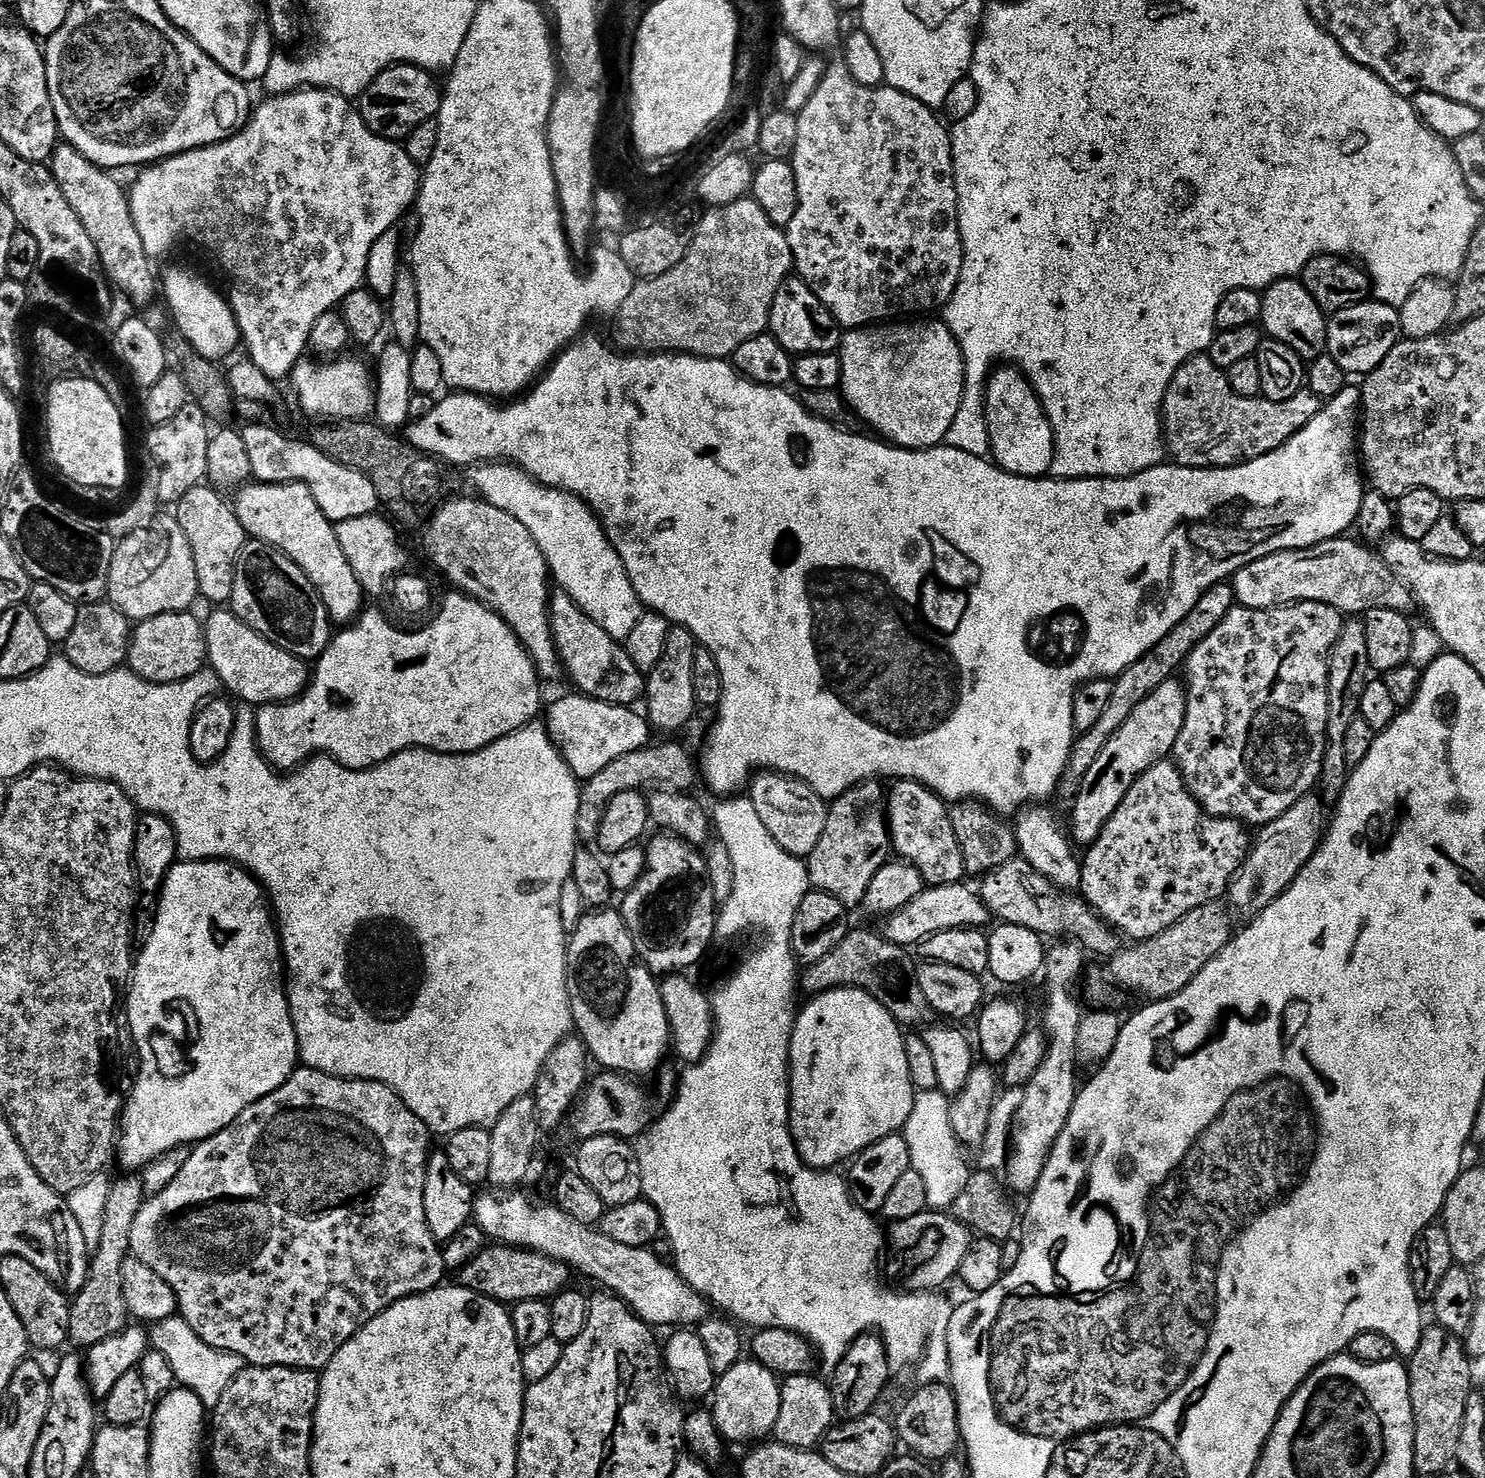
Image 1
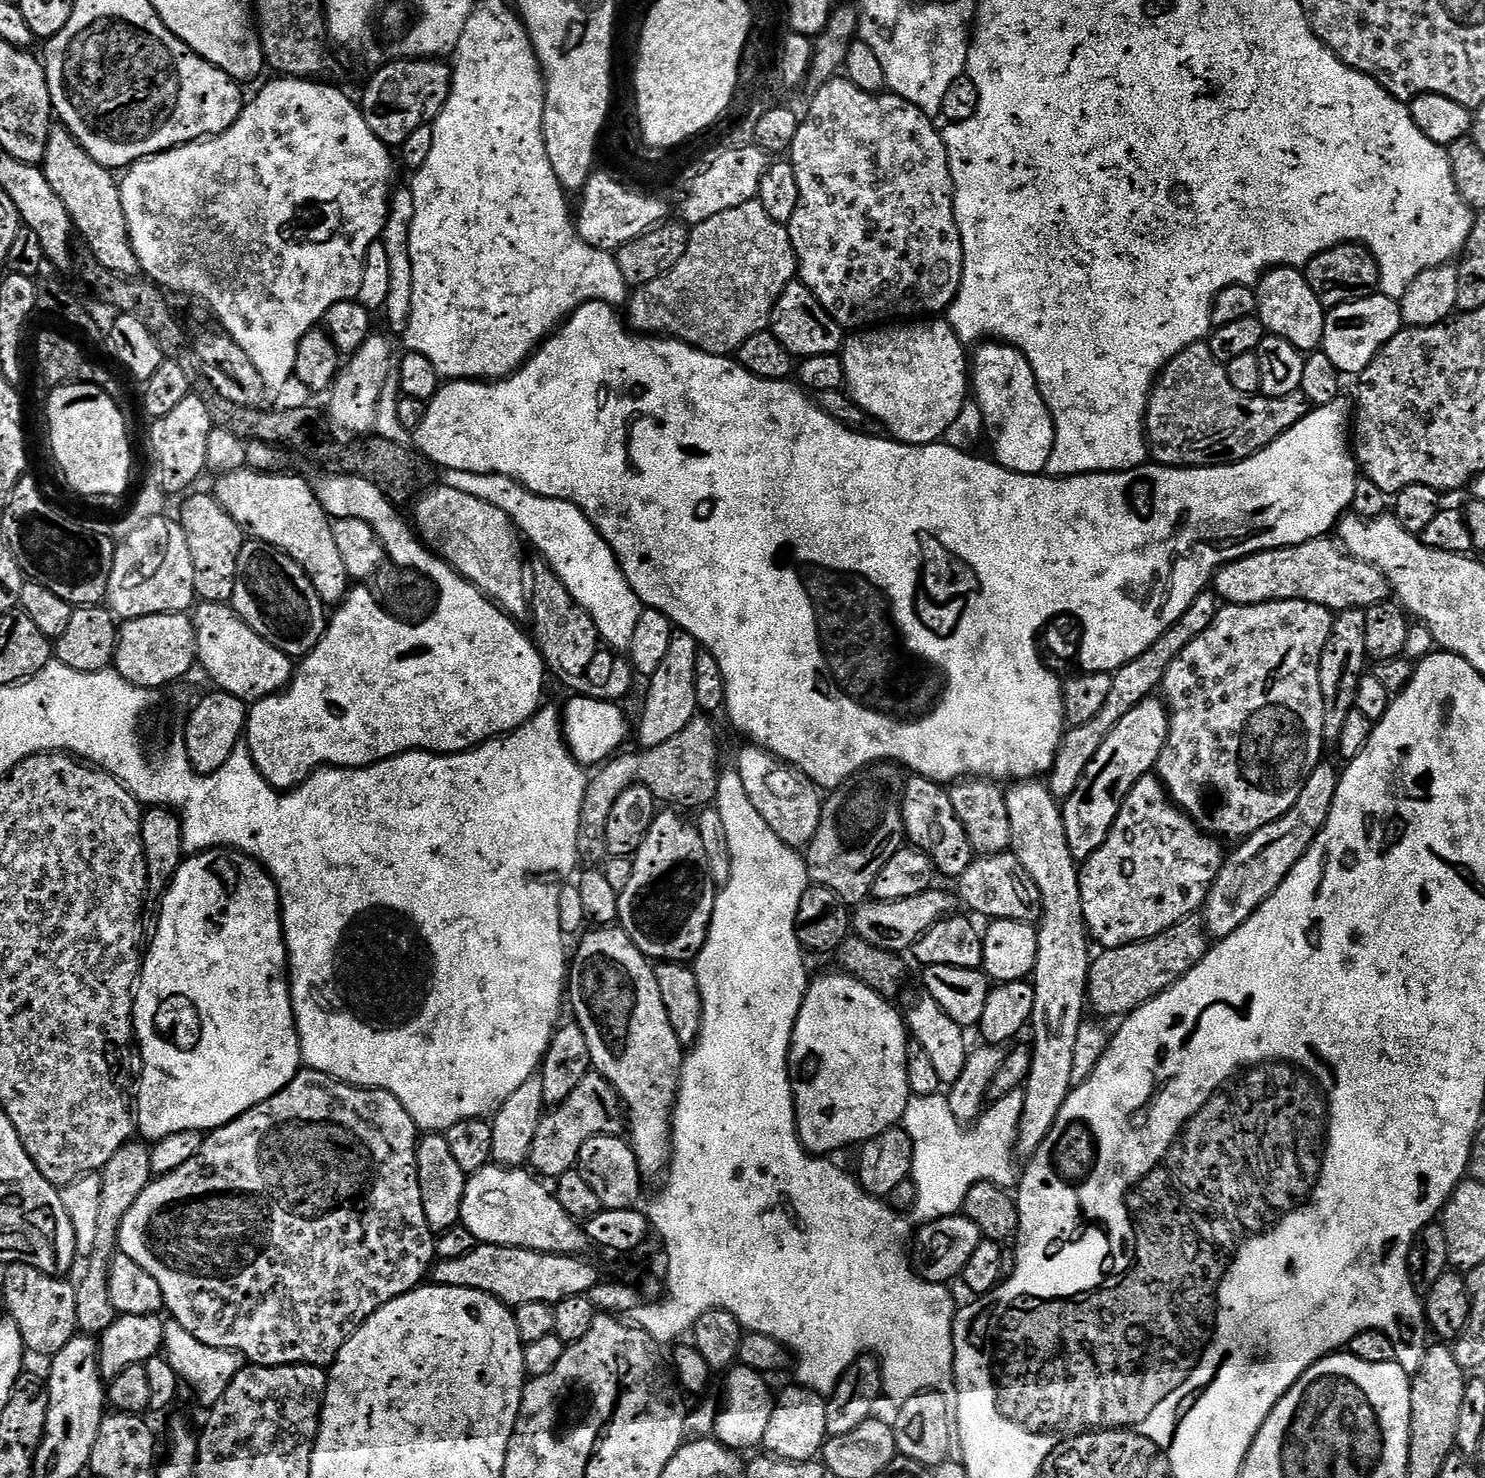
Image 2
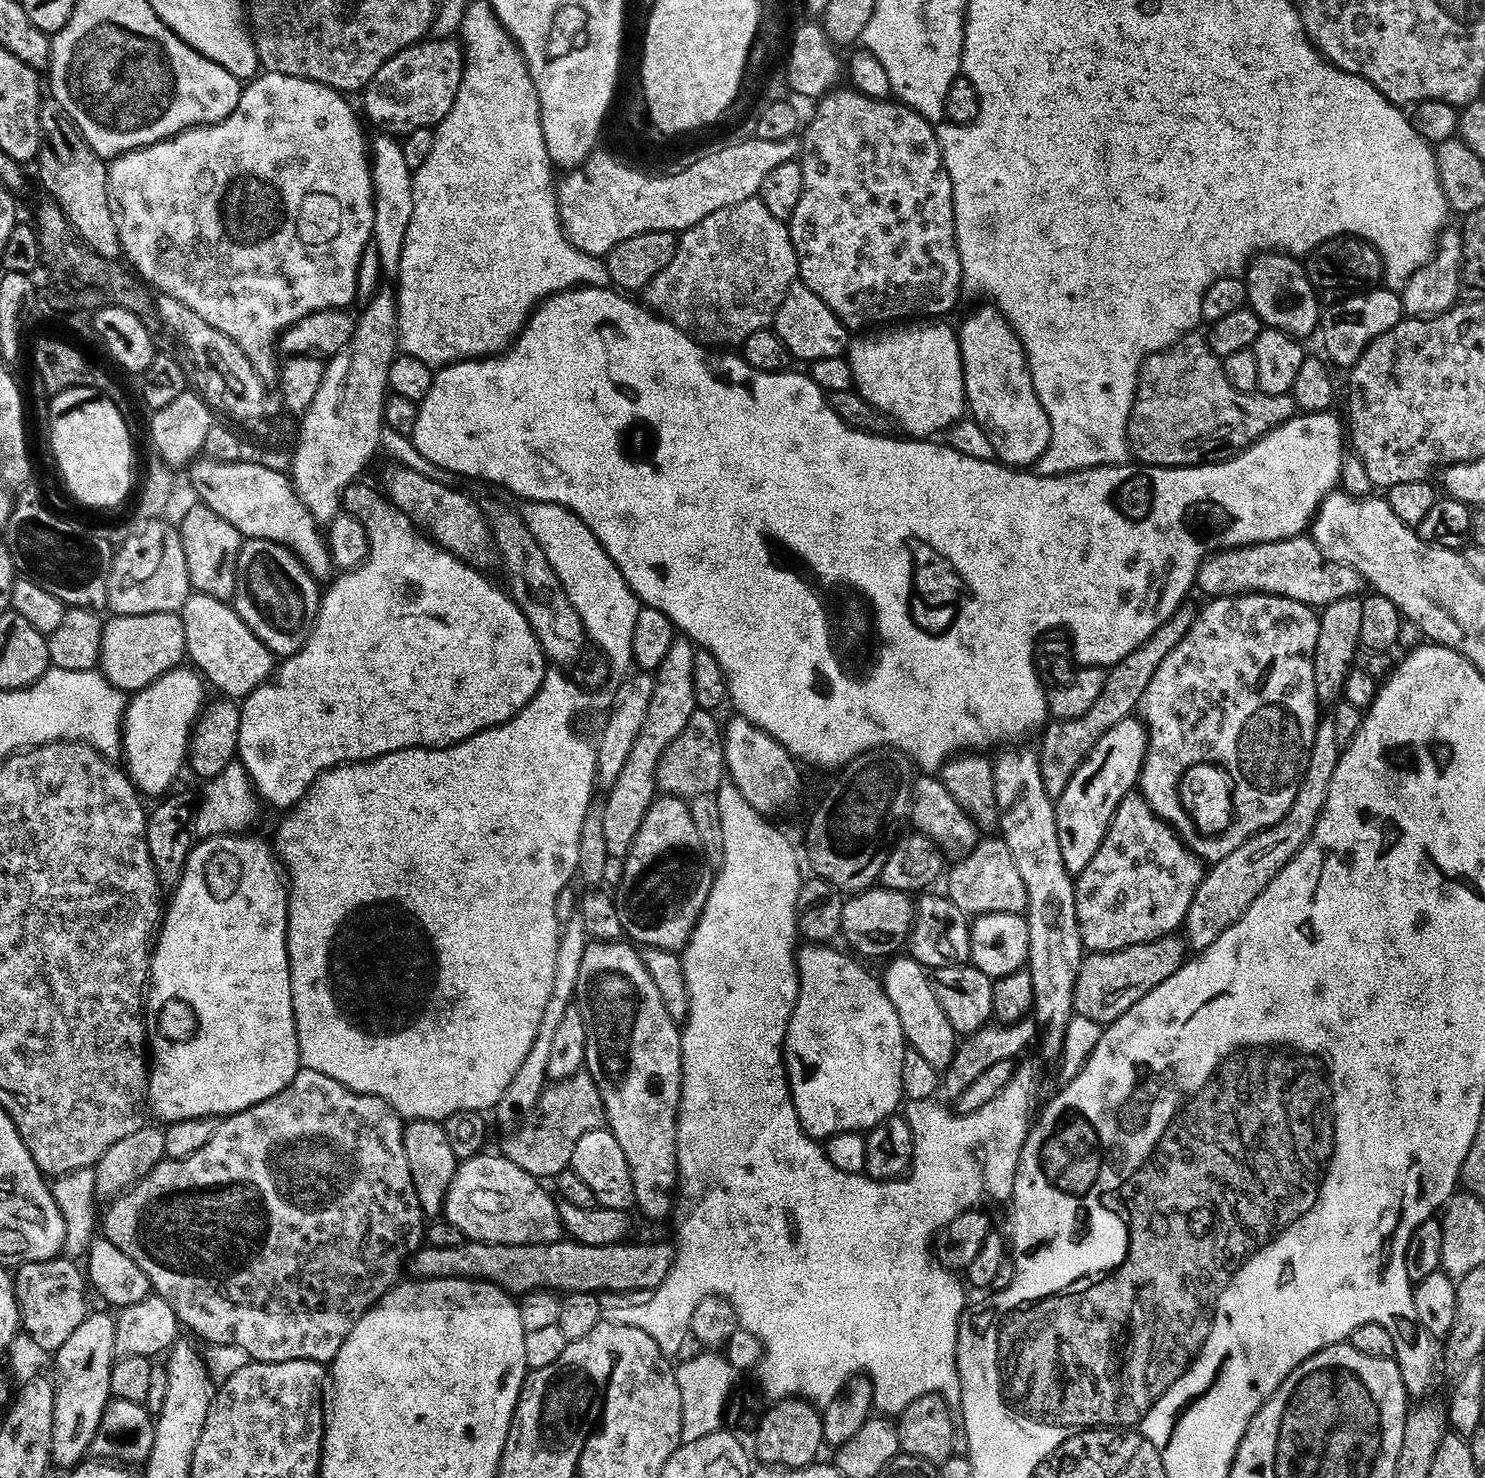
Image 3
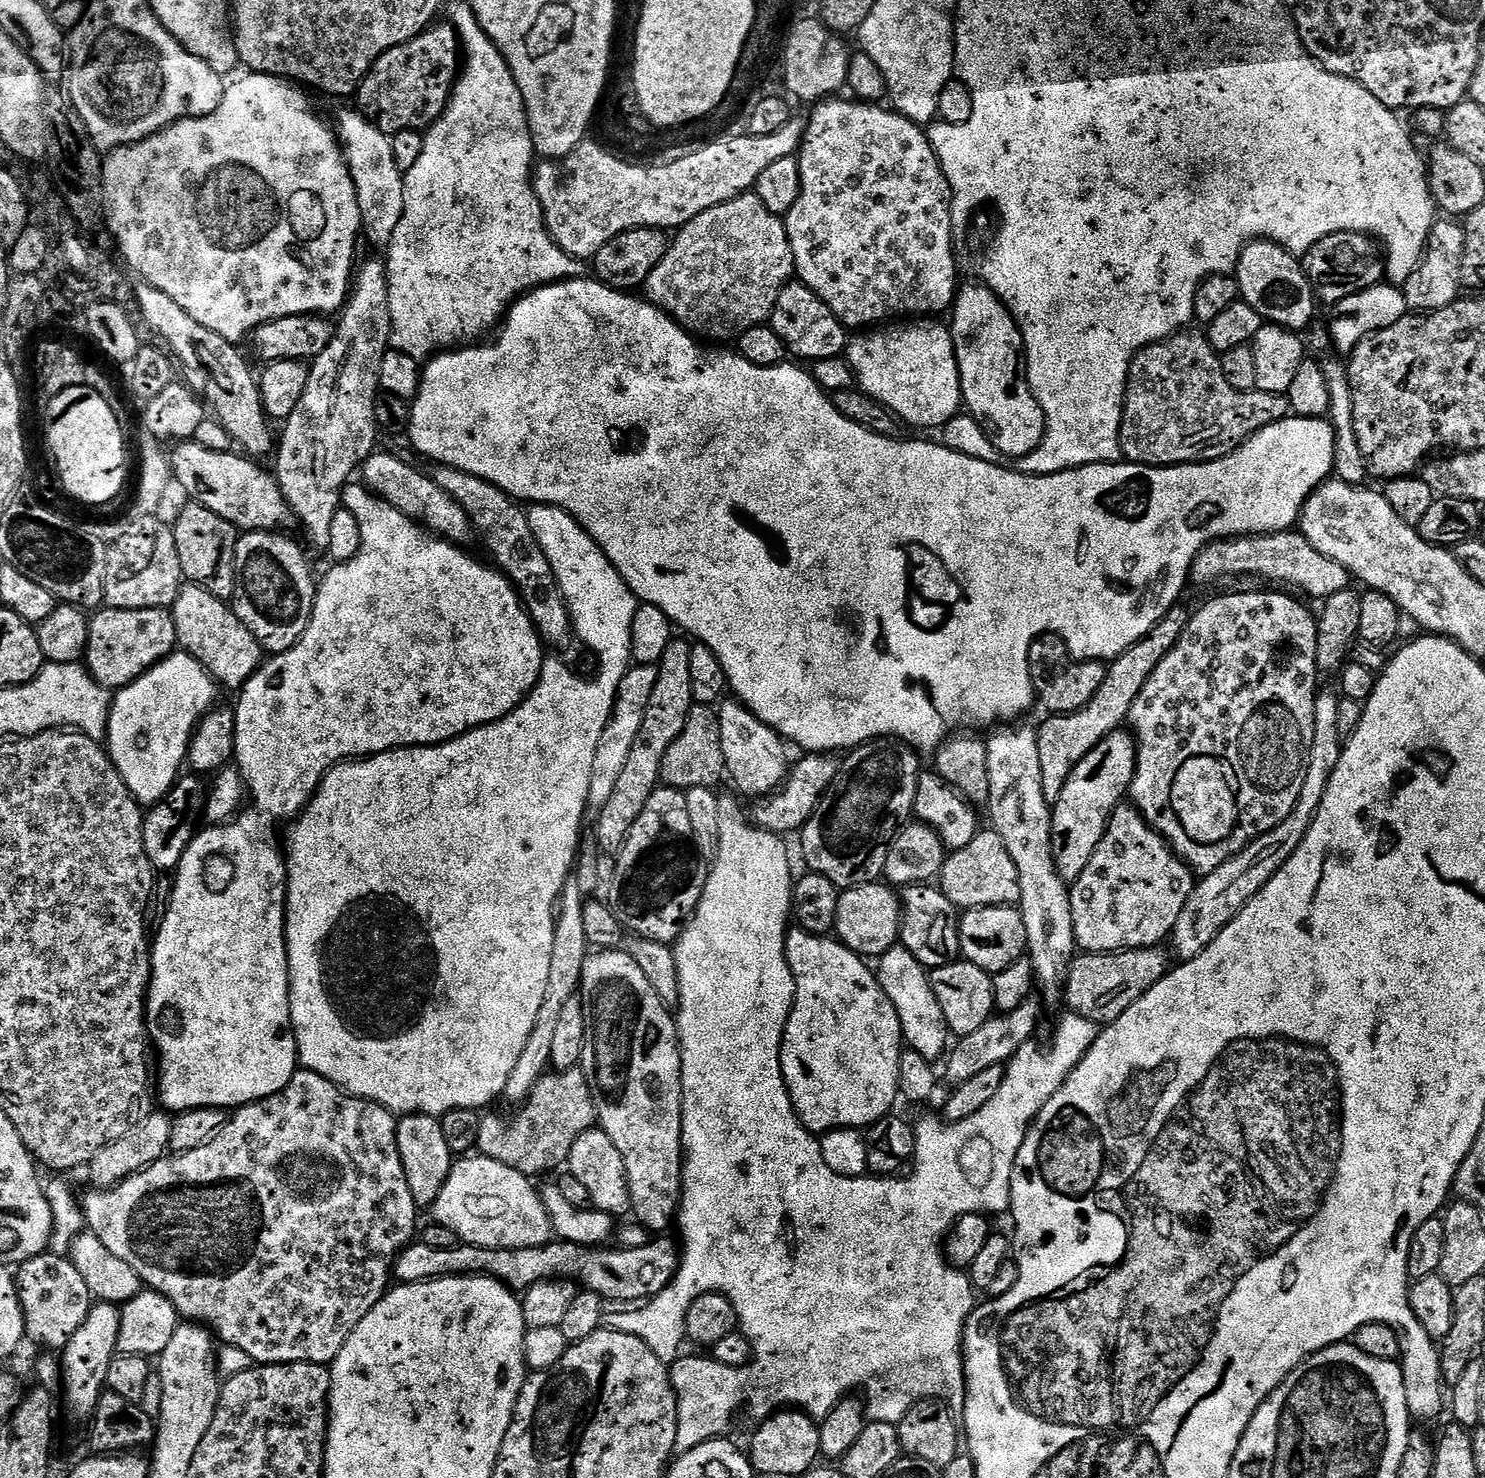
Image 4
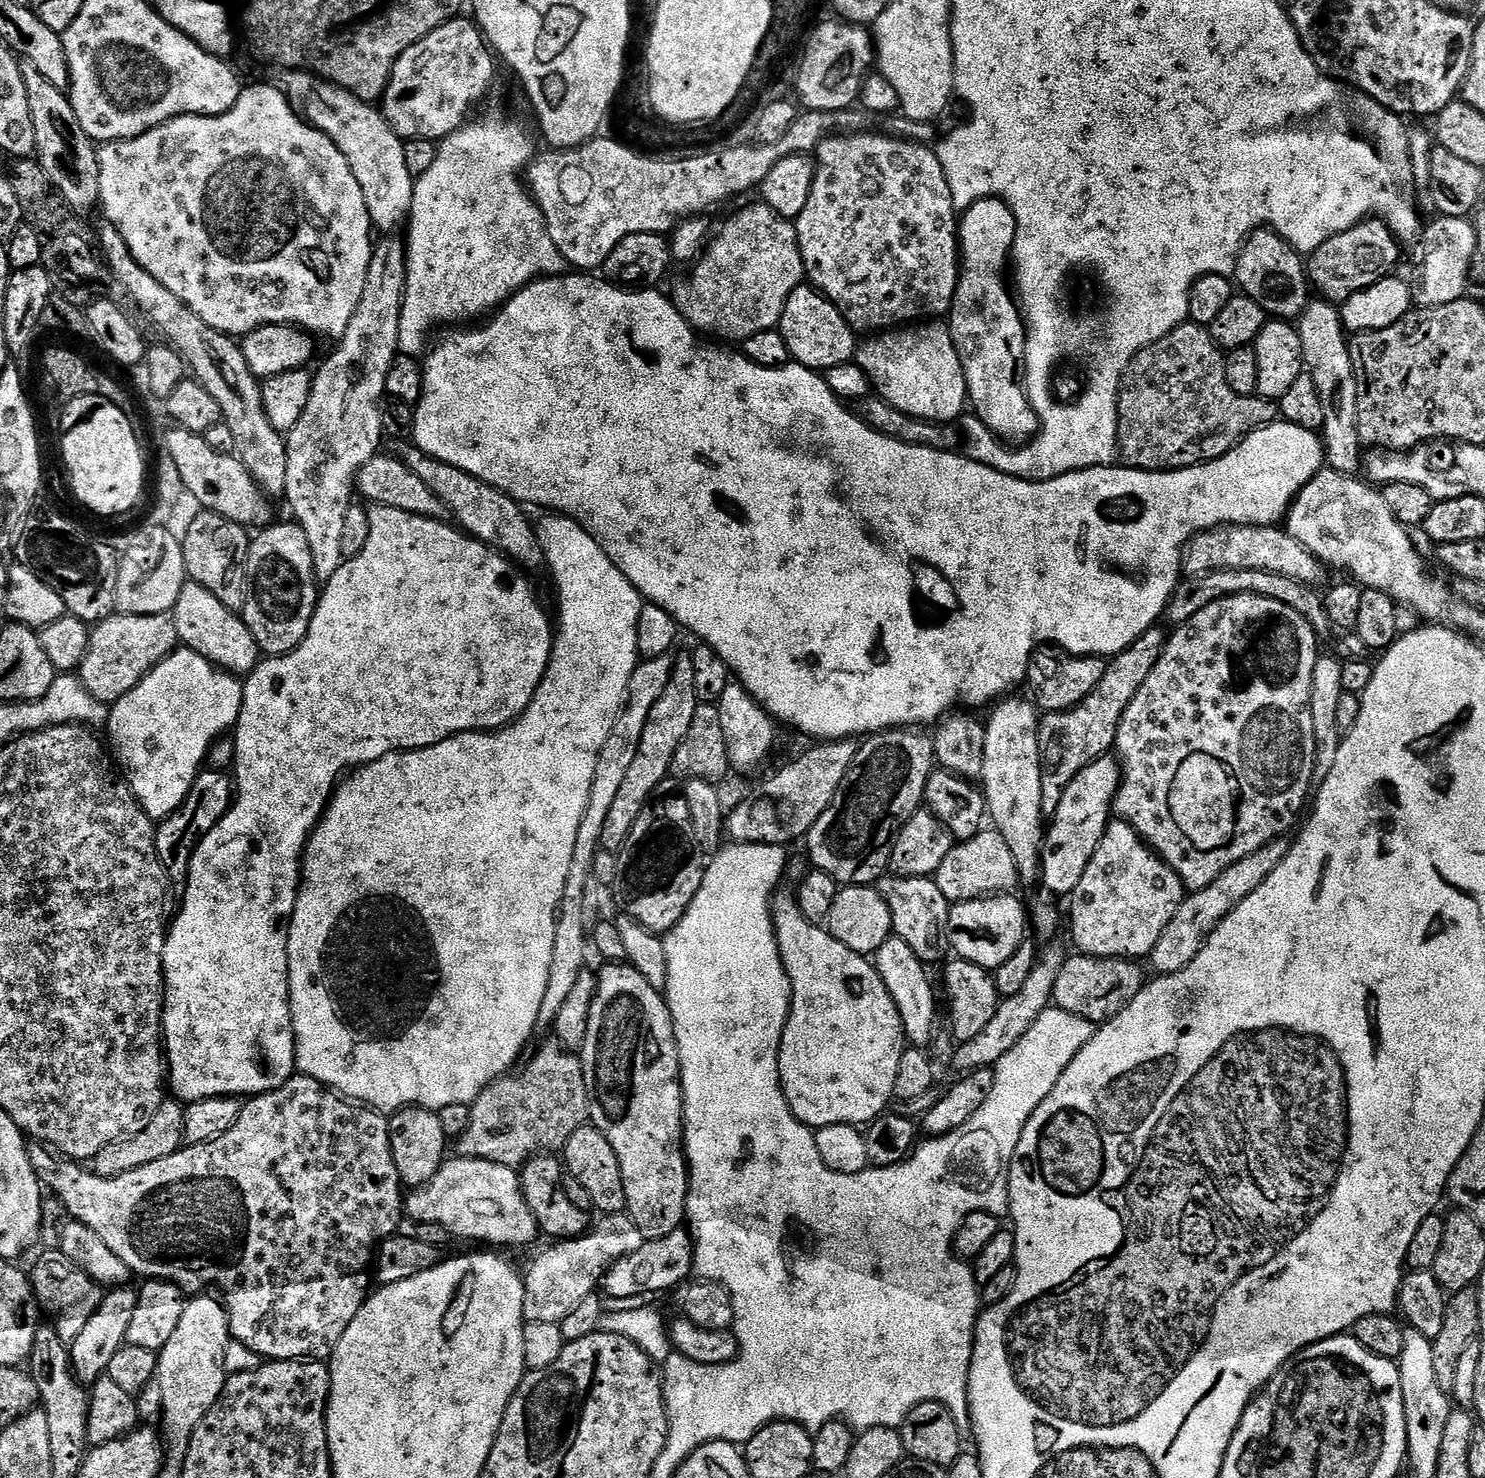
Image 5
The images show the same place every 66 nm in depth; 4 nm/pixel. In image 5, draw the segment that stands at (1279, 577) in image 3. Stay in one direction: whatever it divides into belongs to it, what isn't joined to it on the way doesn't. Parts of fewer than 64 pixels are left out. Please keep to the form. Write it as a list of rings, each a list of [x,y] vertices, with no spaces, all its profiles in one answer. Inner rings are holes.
[[[1224,524],[1220,528],[1211,528],[1209,532],[1198,532],[1191,540],[1184,554],[1182,572],[1185,577],[1202,576],[1208,572],[1222,571],[1224,568],[1230,570],[1256,570],[1268,571],[1270,574],[1285,575],[1286,578],[1296,579],[1300,583],[1311,586],[1320,586],[1324,580],[1326,565],[1298,542],[1280,526],[1269,526],[1267,524]]]

